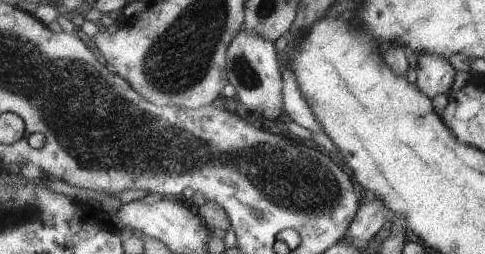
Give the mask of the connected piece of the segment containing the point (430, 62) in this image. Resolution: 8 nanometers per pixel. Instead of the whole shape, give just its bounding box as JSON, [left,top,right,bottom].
[417,53,458,98]

